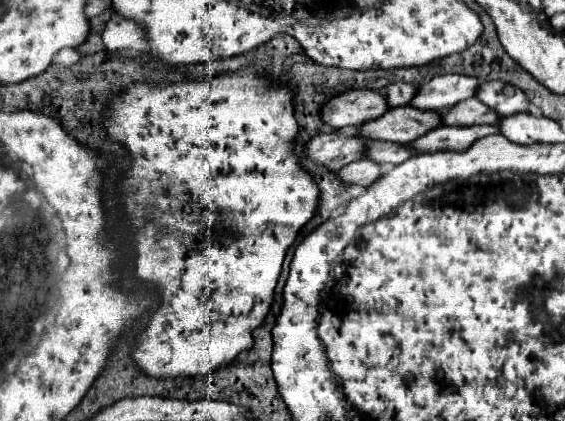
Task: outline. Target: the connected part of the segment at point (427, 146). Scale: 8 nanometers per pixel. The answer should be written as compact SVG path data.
M441 126L413 142L415 152L439 152L439 150L467 150L475 140L501 134L499 126Z

